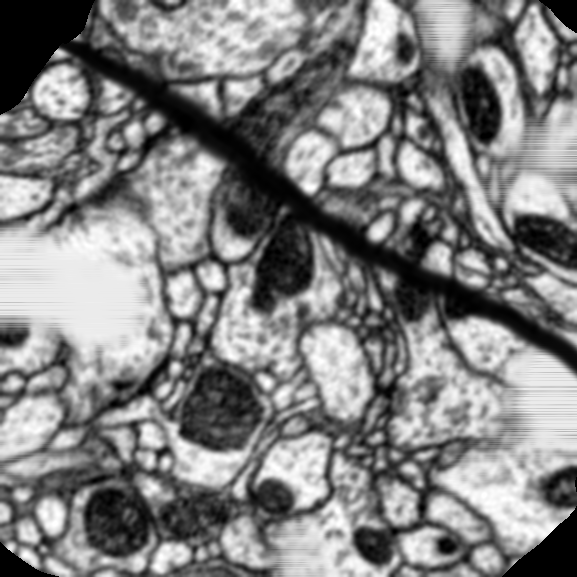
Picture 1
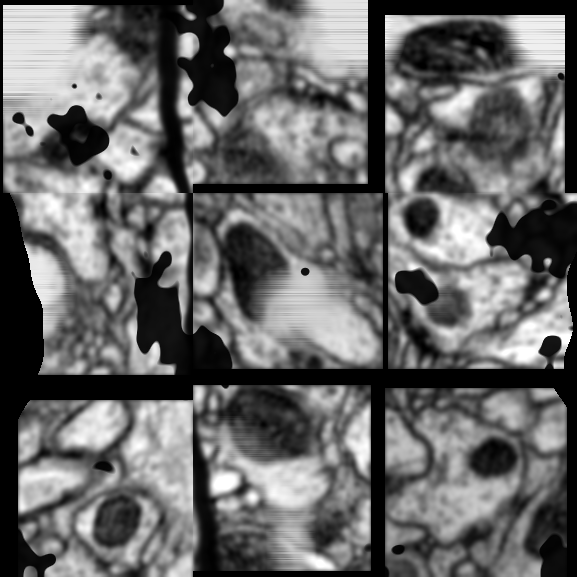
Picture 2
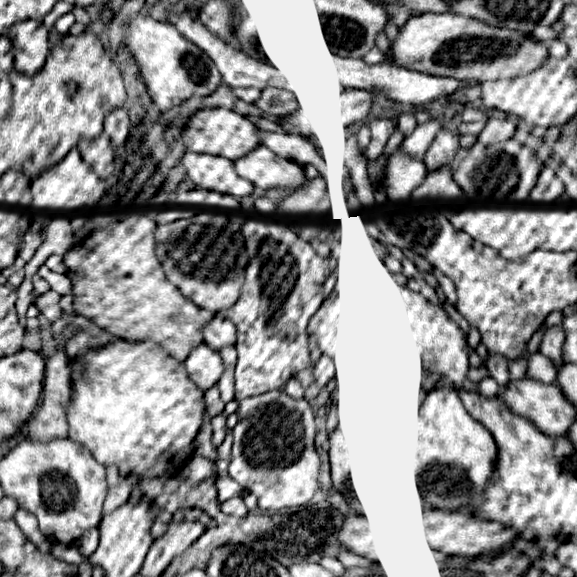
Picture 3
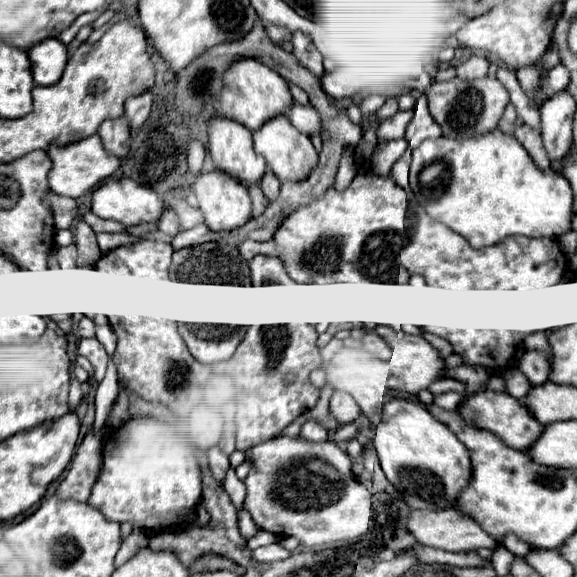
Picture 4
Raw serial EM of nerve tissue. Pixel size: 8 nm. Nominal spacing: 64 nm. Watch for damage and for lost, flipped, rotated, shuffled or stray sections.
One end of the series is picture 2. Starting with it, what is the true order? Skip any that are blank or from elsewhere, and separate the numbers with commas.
2, 1, 3, 4

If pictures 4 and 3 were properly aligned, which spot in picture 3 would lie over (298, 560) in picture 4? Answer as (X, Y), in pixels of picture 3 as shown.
(256, 519)

